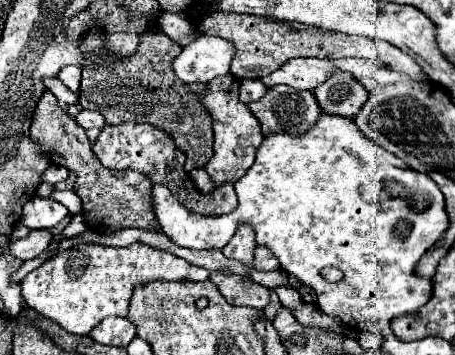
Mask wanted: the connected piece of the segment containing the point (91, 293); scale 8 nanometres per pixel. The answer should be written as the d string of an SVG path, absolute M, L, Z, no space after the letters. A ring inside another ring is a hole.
M80 244L54 254L48 262L32 270L22 280L22 296L38 314L52 318L64 330L88 336L106 316L126 316L132 292L152 280L206 280L206 268L188 264L186 260L160 252L146 244L128 248L112 248L104 244Z

